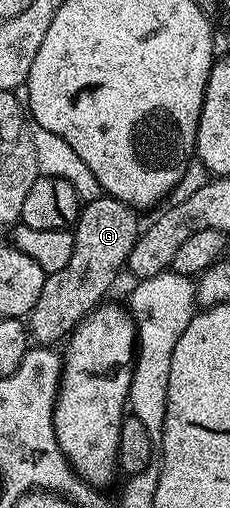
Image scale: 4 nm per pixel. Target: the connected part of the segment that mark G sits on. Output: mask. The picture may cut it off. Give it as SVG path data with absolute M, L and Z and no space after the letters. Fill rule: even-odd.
M106 195L86 202L73 226L73 255L61 271L47 274L41 296L29 314L29 337L43 347L62 342L75 326L104 300L115 276L124 272L127 257L133 251L141 232L140 214L121 199Z

